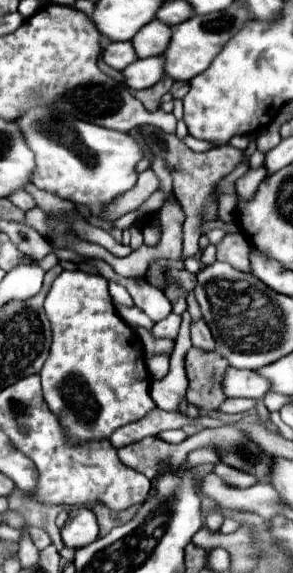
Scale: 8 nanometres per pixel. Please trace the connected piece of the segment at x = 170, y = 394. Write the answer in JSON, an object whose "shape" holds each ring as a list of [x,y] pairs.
{"shape":[[[182,315],[182,327],[176,337],[176,347],[170,355],[170,371],[166,377],[152,381],[152,399],[156,405],[164,411],[178,411],[180,401],[186,397],[188,389],[188,377],[184,369],[184,359],[186,353],[192,349],[192,339],[190,339],[190,315]]]}

